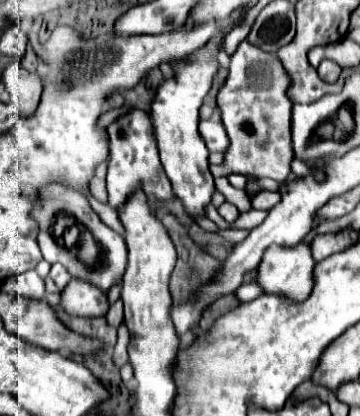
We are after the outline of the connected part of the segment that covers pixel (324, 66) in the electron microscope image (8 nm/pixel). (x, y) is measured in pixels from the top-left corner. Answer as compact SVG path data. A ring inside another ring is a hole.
M329 59L321 61L317 71L319 71L319 77L323 81L327 81L327 83L335 83L339 79L339 75L341 75L341 67L335 61L329 61Z

